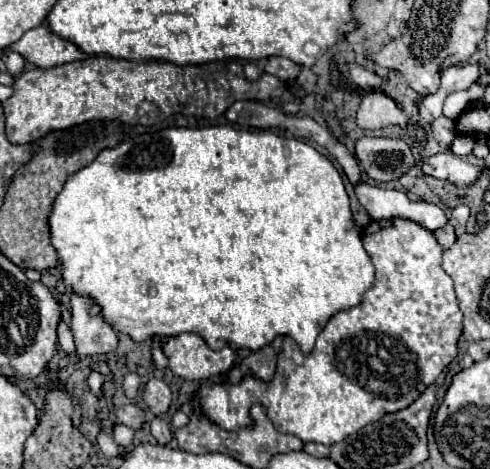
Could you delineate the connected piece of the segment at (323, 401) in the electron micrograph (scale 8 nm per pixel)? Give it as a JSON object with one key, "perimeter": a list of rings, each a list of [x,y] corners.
{"perimeter":[[[384,219],[384,221],[372,221],[368,227],[364,227],[362,231],[362,239],[364,239],[364,249],[366,253],[370,255],[374,267],[376,267],[376,281],[374,281],[374,287],[370,291],[366,291],[362,303],[354,309],[348,309],[348,311],[340,311],[336,313],[324,327],[324,331],[320,331],[318,339],[316,339],[316,345],[312,349],[310,355],[302,355],[300,353],[300,347],[290,339],[286,337],[284,339],[284,349],[282,353],[278,355],[278,369],[276,369],[276,375],[270,383],[264,383],[260,379],[254,379],[254,377],[244,377],[238,385],[228,385],[228,383],[212,383],[212,385],[202,385],[198,389],[198,397],[200,397],[200,407],[204,409],[204,415],[214,421],[216,425],[220,425],[222,429],[242,429],[242,427],[248,427],[252,425],[252,419],[248,415],[248,409],[254,405],[254,403],[260,403],[266,407],[268,411],[268,419],[272,421],[272,425],[280,431],[280,433],[290,433],[290,435],[296,435],[300,437],[304,443],[308,441],[316,441],[316,443],[322,443],[322,445],[334,445],[350,435],[354,435],[358,429],[362,429],[364,425],[368,423],[374,423],[378,419],[382,419],[386,413],[394,413],[394,411],[400,411],[400,409],[406,409],[408,405],[412,405],[428,385],[432,385],[436,381],[436,377],[444,371],[444,367],[448,367],[456,355],[458,355],[458,339],[462,335],[462,311],[458,309],[458,301],[456,301],[456,295],[454,295],[454,283],[450,279],[450,275],[442,269],[442,251],[440,251],[440,245],[438,241],[434,239],[434,235],[424,229],[422,225],[414,223],[414,221],[408,221],[408,219]]]}

